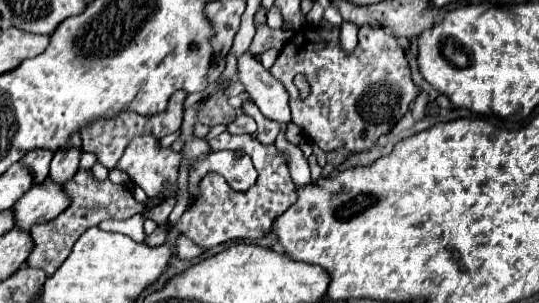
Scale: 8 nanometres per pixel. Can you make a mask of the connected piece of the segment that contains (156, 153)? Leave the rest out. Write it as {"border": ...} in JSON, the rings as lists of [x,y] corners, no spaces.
{"border":[[[135,137],[117,169],[125,171],[149,197],[165,197],[177,193],[177,171],[181,165],[181,153],[171,149],[159,149],[153,137]]]}

